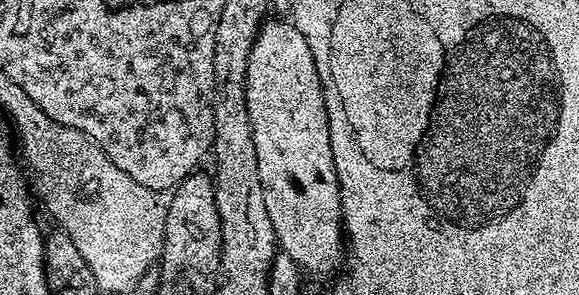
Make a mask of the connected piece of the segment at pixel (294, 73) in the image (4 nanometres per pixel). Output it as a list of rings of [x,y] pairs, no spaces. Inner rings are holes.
[[[287,19],[271,20],[254,36],[246,70],[246,106],[250,110],[250,126],[254,130],[254,154],[258,154],[258,178],[262,178],[266,214],[270,214],[277,245],[305,273],[335,273],[341,267],[346,252],[346,233],[340,183],[334,170],[334,154],[330,150],[324,88],[314,66],[314,54],[310,54],[310,46],[306,46],[306,38],[302,38],[296,25]]]

